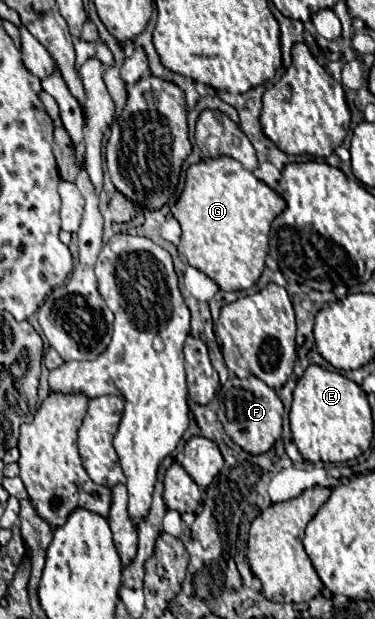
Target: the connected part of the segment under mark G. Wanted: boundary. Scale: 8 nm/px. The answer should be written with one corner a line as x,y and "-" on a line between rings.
227,155
203,159
185,173
185,187
171,207
183,235
179,253
187,263
205,271
223,291
245,291
265,269
271,221
285,209
285,201
259,181
239,161

